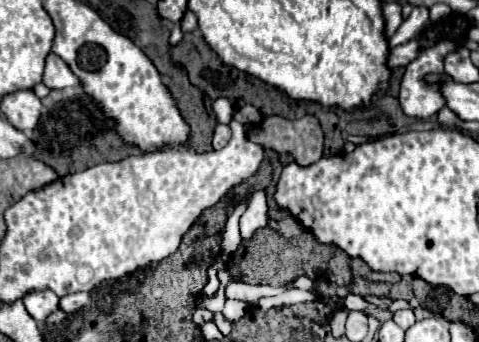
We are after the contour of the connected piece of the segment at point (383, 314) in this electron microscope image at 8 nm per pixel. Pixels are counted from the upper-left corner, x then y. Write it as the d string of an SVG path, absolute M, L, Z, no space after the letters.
M375 307L375 309L363 309L363 313L367 315L367 317L375 317L375 319L379 319L381 323L383 321L389 321L389 319L393 319L393 313L387 309L387 307Z

